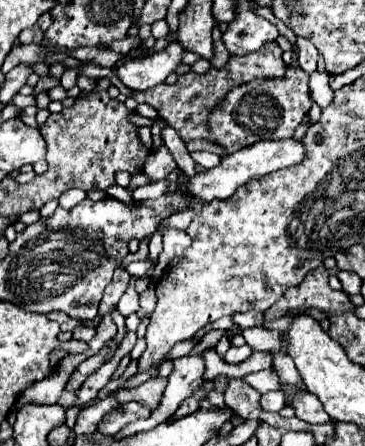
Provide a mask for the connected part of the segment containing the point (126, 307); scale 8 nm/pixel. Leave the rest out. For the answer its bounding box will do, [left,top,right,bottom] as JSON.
[117,276,139,316]

